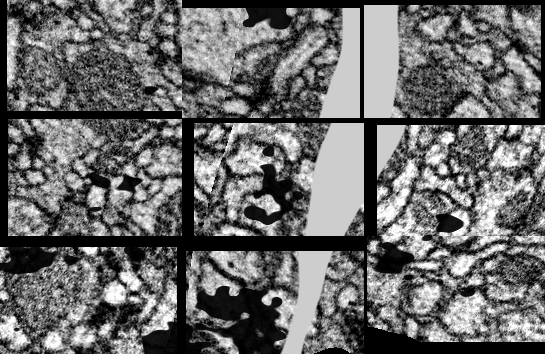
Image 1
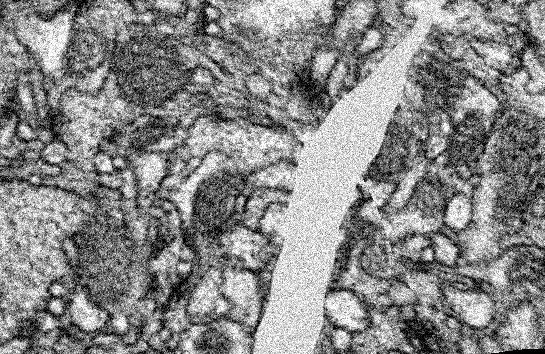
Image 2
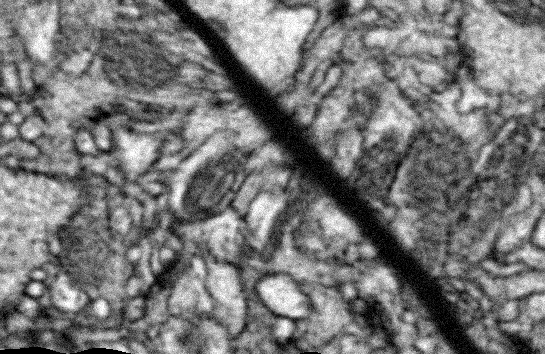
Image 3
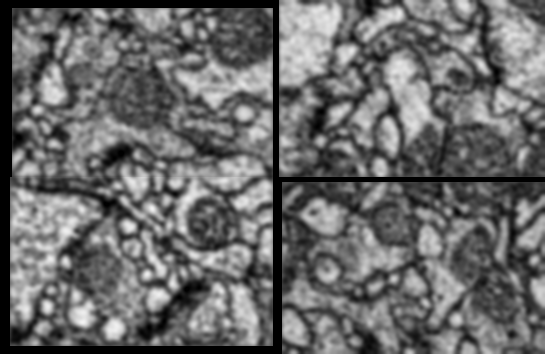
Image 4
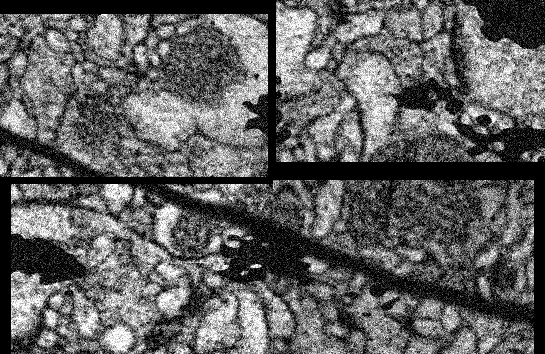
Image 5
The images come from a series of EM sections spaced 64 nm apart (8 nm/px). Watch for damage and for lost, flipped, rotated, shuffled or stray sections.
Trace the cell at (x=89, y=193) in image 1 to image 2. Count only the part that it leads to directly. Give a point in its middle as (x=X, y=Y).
(x=129, y=197)

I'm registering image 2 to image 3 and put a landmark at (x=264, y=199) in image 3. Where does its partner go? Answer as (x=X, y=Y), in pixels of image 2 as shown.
(x=274, y=216)

